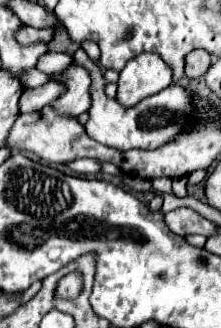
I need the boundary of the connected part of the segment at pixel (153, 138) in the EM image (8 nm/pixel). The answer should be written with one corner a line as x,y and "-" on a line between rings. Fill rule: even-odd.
79,47
73,55
75,63
85,67
91,75
91,109
89,109
89,121
85,123
87,135
93,137
95,141
109,145
119,151
127,149
157,149
159,145
165,145
167,141
173,139
181,129
185,129
185,121
189,121
189,113
193,113
191,107
191,91
179,87
179,85
169,85
167,89
159,91
157,95
151,95
143,99
139,105
127,109
119,105
115,99
109,99
105,95
105,79
99,71
99,67
87,57
87,53

